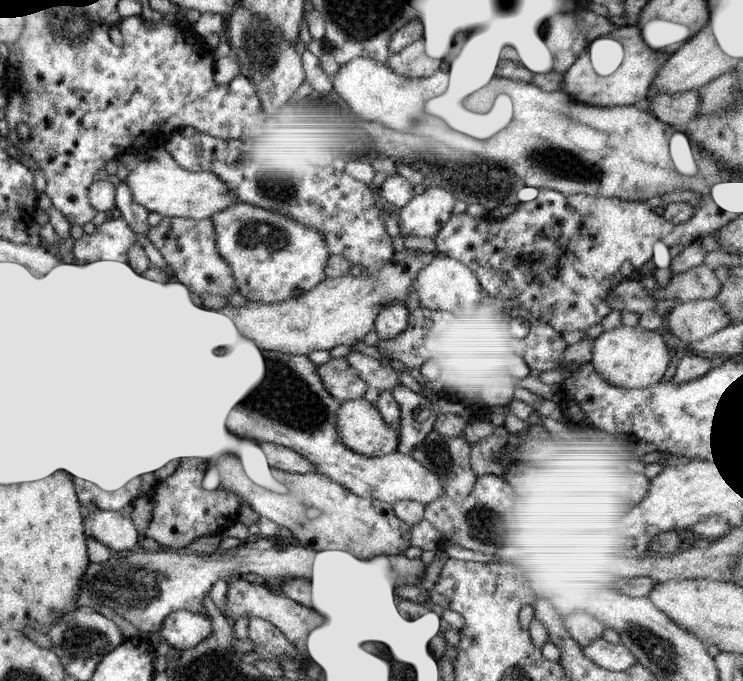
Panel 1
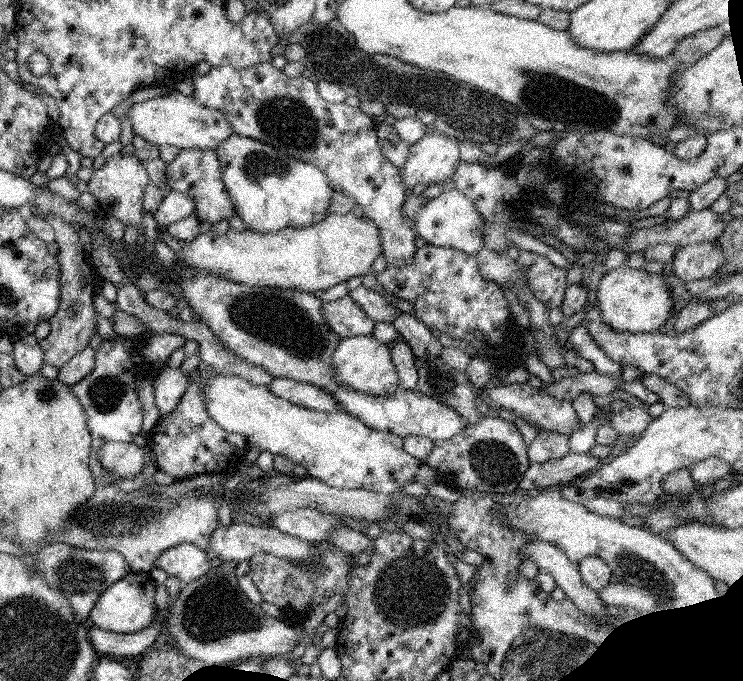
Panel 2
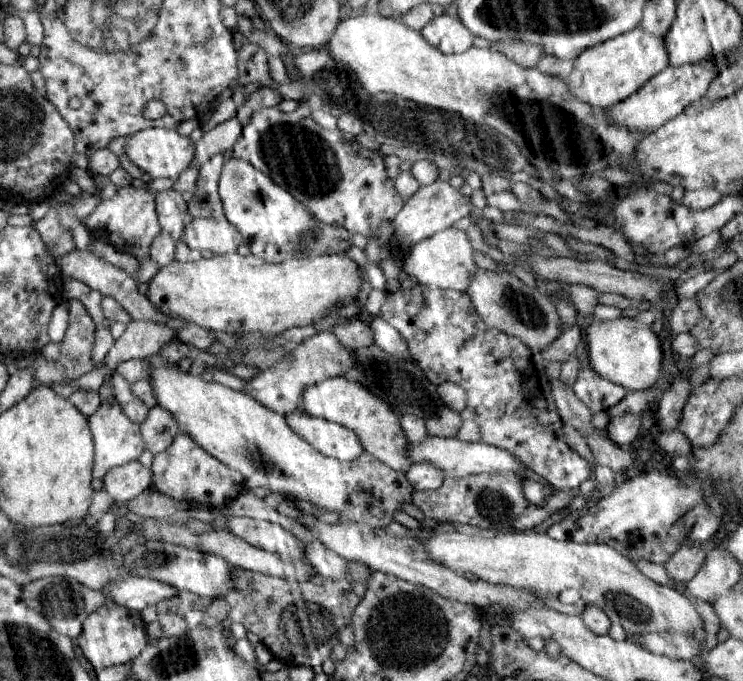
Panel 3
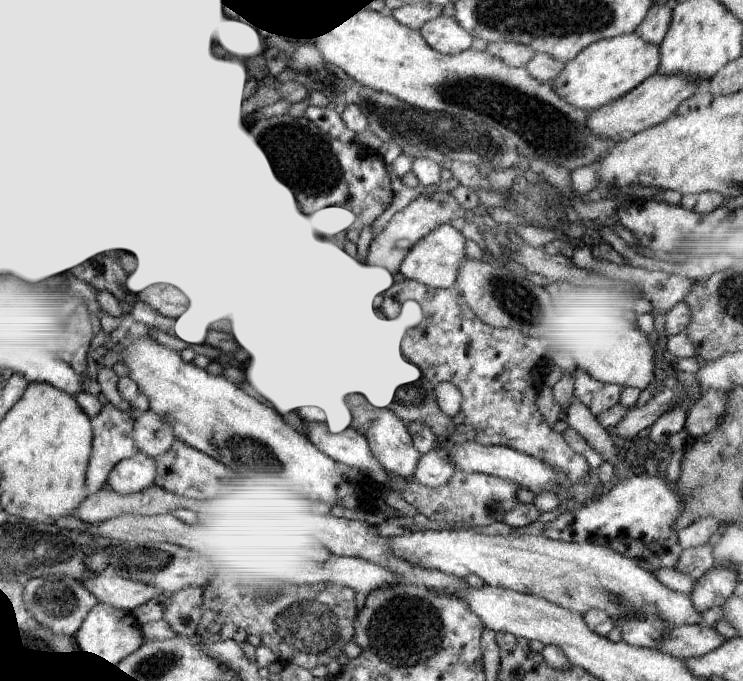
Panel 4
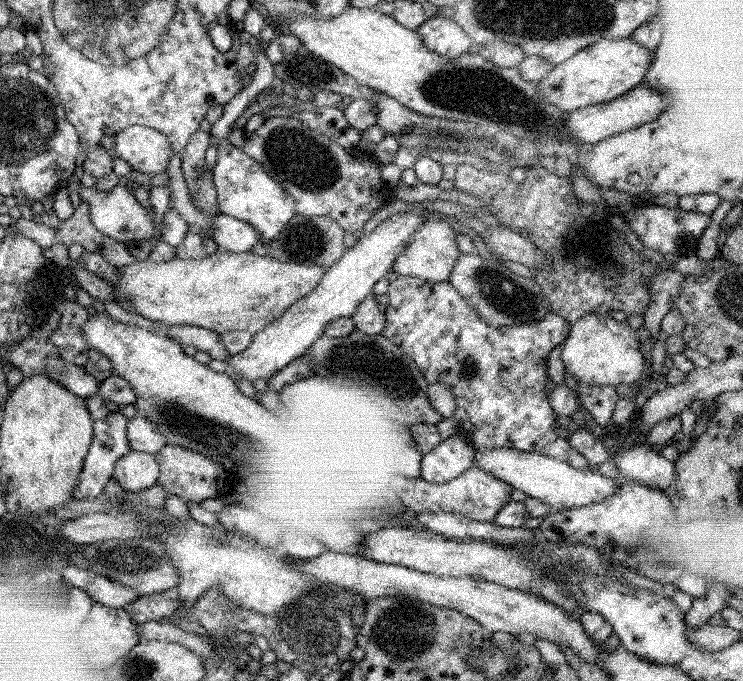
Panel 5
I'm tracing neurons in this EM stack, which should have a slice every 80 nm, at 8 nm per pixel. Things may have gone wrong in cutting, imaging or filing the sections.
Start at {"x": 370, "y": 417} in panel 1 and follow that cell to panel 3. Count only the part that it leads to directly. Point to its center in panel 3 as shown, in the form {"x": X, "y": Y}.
{"x": 341, "y": 400}

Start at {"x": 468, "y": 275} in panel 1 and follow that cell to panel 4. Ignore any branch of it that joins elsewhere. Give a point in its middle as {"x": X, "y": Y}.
{"x": 436, "y": 260}

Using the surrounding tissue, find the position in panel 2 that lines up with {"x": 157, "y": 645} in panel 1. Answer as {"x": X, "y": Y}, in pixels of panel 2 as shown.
{"x": 164, "y": 579}

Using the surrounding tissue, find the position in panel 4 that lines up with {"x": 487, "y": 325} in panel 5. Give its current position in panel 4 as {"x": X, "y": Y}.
{"x": 487, "y": 325}

